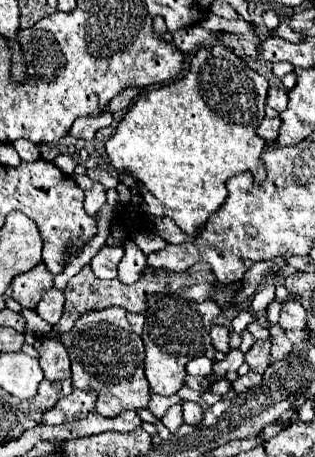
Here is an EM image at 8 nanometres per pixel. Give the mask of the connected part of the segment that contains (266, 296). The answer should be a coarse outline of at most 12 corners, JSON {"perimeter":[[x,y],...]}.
{"perimeter":[[265,283],[253,295],[249,311],[269,329],[267,305],[275,299],[275,285]]}

